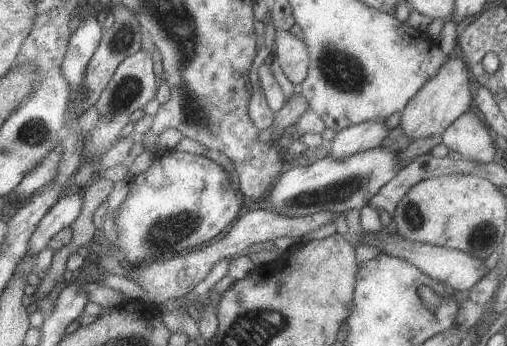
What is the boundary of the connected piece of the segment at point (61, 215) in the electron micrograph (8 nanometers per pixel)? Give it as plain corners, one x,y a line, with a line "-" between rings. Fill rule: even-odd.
79,192
72,196
62,198
34,232
31,240
30,252
39,256
45,248
50,248
51,241
66,228
73,226
73,223
82,215
85,204
85,195

